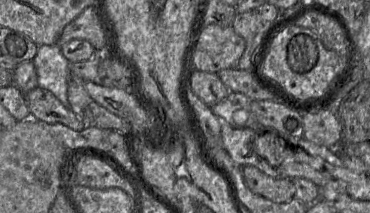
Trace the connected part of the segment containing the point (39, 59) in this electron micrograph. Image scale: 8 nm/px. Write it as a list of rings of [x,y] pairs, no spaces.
[[[57,44],[38,46],[32,60],[38,79],[38,87],[52,92],[67,108],[68,85],[71,79],[71,63],[64,57]]]

